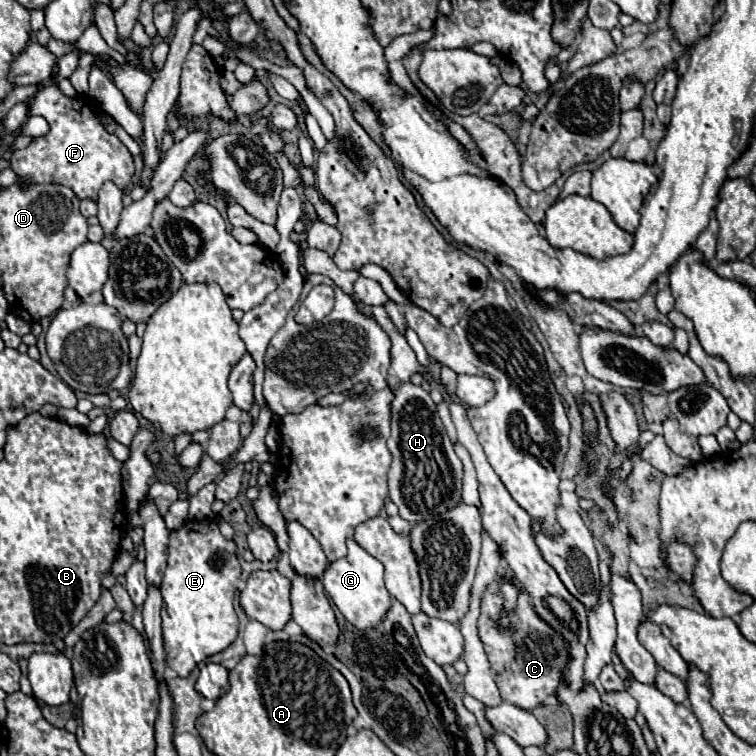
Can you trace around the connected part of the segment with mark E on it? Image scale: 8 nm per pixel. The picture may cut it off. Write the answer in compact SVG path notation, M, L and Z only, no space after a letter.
M187 520L179 530L171 530L169 532L169 550L167 550L167 568L165 568L165 574L163 574L163 582L161 582L161 596L163 596L163 608L161 608L161 618L163 618L163 642L165 642L165 652L167 652L167 666L173 668L181 678L189 676L189 672L199 664L203 662L205 658L225 650L235 638L237 638L237 616L235 616L235 610L233 610L233 598L235 598L235 590L237 590L237 580L241 576L241 566L239 566L239 560L237 560L237 554L235 554L235 542L233 540L227 540L221 532L219 532L219 526L217 522L197 522L197 520Z

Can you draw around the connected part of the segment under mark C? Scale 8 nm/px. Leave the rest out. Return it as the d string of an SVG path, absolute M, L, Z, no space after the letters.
M499 580L491 582L483 596L481 618L479 618L479 638L485 646L491 668L495 672L495 682L501 690L501 698L519 708L533 710L547 696L557 692L561 670L569 664L567 660L569 648L565 640L561 640L561 636L537 616L535 608L529 602L529 594L523 590L519 596L517 612L513 612L513 632L499 632L497 608L501 608L501 596L497 596L497 584Z

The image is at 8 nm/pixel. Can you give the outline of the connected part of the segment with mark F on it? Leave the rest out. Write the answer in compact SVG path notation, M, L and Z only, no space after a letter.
M45 84L35 94L33 104L29 102L29 116L35 116L35 114L43 116L49 122L51 130L41 138L33 138L33 142L25 150L15 150L13 152L11 168L17 176L25 178L29 184L47 184L49 182L49 184L69 186L77 194L77 198L81 198L81 200L87 200L87 198L97 200L97 188L101 188L101 184L105 180L113 180L119 188L125 188L131 182L131 178L135 174L131 152L125 148L125 144L117 136L109 134L103 128L103 124L97 118L95 106L83 94L75 96L75 98L67 98L57 86Z

